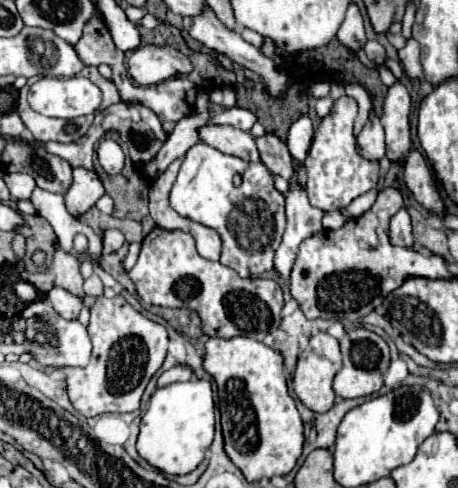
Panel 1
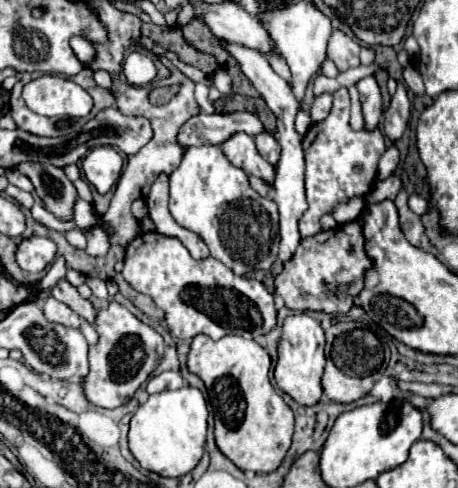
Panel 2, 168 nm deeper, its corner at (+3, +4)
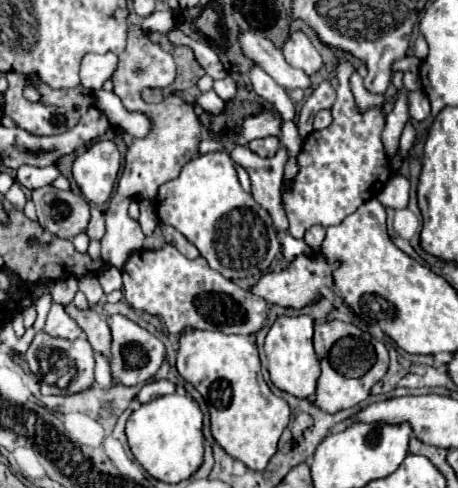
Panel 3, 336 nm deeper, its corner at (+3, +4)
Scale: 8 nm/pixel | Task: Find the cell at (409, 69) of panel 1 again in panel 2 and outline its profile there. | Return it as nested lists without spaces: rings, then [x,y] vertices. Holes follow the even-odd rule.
[[[414,66],[404,68],[404,82],[408,84],[408,90],[412,90],[416,96],[422,96],[422,94],[424,94],[422,76],[420,76],[420,72],[418,72]]]

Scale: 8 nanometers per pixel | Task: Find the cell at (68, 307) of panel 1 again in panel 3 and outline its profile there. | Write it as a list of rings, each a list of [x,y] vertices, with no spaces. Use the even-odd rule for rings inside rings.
[[[52,304],[50,312],[48,312],[48,318],[46,318],[44,330],[52,336],[60,336],[60,338],[68,338],[68,340],[76,340],[82,334],[80,326],[76,324],[76,320],[72,320],[64,312],[62,304]]]

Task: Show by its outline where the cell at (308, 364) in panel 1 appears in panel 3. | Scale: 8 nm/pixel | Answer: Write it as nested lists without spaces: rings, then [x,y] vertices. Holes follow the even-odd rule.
[[[280,316],[268,336],[266,336],[266,346],[264,346],[264,352],[266,352],[266,358],[268,358],[268,372],[270,372],[270,380],[276,388],[284,390],[284,392],[290,392],[294,394],[296,398],[310,398],[314,396],[316,392],[316,380],[320,376],[320,360],[314,352],[314,342],[312,342],[312,336],[314,336],[314,320],[310,316]]]

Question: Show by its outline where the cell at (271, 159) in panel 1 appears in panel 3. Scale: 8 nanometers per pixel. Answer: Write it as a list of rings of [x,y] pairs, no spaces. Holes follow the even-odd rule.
[[[270,136],[270,138],[262,138],[262,140],[252,140],[248,146],[260,156],[274,156],[276,150],[280,148],[280,140]]]

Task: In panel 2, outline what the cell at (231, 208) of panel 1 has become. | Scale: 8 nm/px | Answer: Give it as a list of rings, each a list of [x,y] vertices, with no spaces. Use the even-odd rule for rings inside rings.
[[[190,146],[182,158],[182,164],[170,174],[170,214],[182,226],[198,234],[208,250],[210,256],[226,264],[234,274],[244,276],[254,270],[268,270],[278,256],[278,208],[272,200],[258,196],[250,184],[248,176],[242,168],[228,162],[218,146]]]

